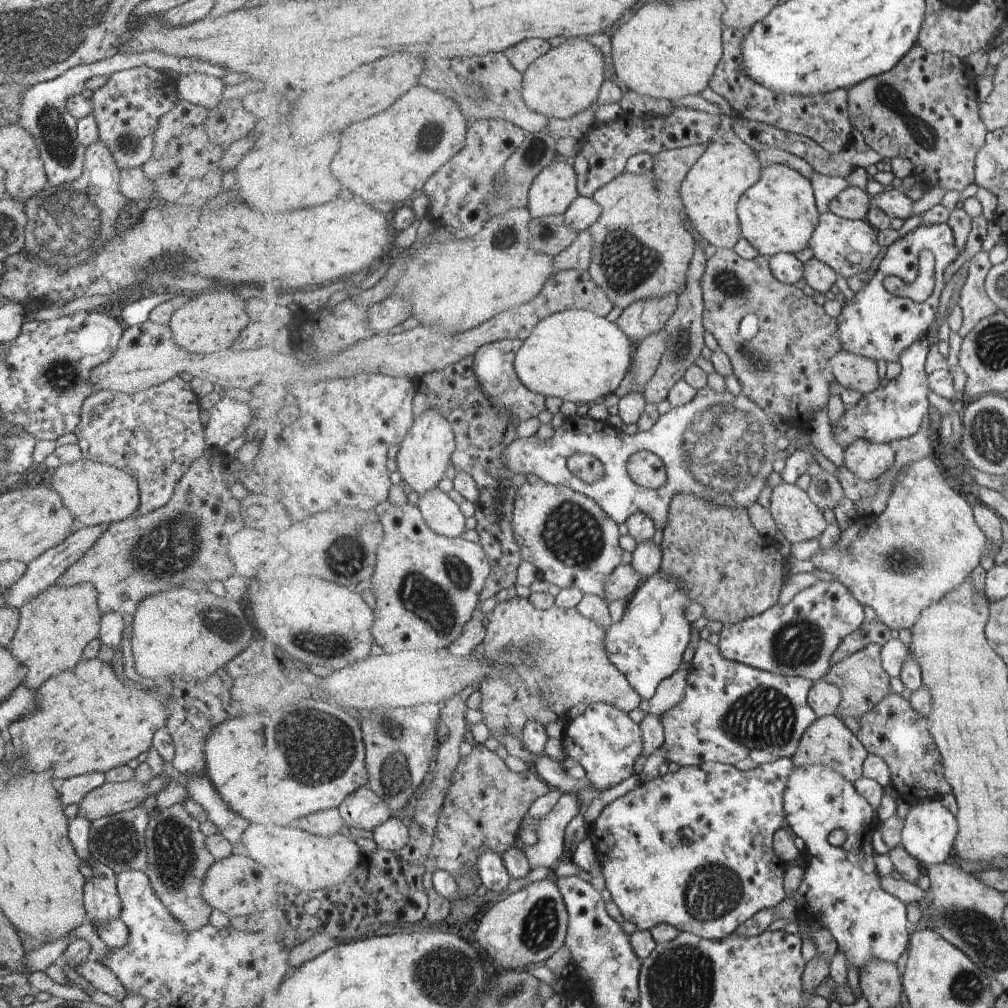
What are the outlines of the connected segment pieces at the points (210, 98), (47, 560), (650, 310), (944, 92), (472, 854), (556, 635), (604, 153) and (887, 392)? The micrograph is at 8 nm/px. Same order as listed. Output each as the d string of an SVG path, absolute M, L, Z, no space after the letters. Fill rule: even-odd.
M199 72L181 74L175 80L178 97L205 109L215 108L229 92L223 88L221 80Z
M99 524L97 526L91 527L76 527L71 535L68 535L60 544L48 549L43 552L40 556L37 556L34 560L31 560L26 564L26 570L23 575L15 584L13 584L8 589L5 589L1 596L4 599L4 605L7 608L15 608L19 610L25 602L29 602L31 598L35 598L39 592L45 591L47 588L54 585L55 580L69 567L75 560L79 560L85 550L95 544L97 536L101 536L101 532L107 528L108 524Z
M675 293L667 294L667 296L663 296L663 298L641 300L625 309L615 323L627 334L627 338L629 338L634 347L636 347L640 345L645 338L649 338L651 334L659 334L659 332L664 329L665 324L671 320L671 316L677 312L679 296L680 293Z
M916 45L890 72L873 76L849 89L849 116L853 127L863 134L872 150L891 160L907 158L913 162L920 182L960 193L976 183L976 159L986 146L989 132L979 114L977 92L969 86L971 82L963 59L949 52L927 52Z
M474 744L472 747L471 752L466 756L461 756L461 762L457 764L457 770L454 771L453 774L453 780L452 780L452 786L449 788L448 793L446 794L446 800L444 801L444 806L442 807L442 812L440 813L440 820L438 822L437 830L436 830L436 836L434 837L434 846L432 847L432 852L430 853L430 856L428 857L428 863L427 863L427 871L424 875L424 884L425 887L428 889L428 894L431 900L431 904L429 904L429 912L427 912L427 918L431 920L431 922L435 922L435 924L439 924L439 922L443 922L445 918L450 917L451 912L451 906L455 904L453 900L449 900L449 898L443 898L439 892L435 889L435 886L433 885L433 874L437 872L437 870L445 870L447 872L451 872L455 878L457 878L457 882L461 882L461 886L469 886L469 890L473 890L473 886L480 886L476 888L481 888L482 883L480 881L480 876L478 875L478 868L477 868L477 860L479 860L479 856L483 854L483 852L487 852L487 850L493 850L494 852L497 852L499 855L505 854L511 846L514 846L518 842L518 834L519 830L521 828L521 824L523 822L523 819L525 816L527 816L527 812L531 810L531 806L540 798L545 796L545 794L548 794L552 788L547 785L537 774L533 774L533 772L529 772L526 770L525 772L513 772L507 768L507 764L505 764L505 760L503 758L499 758L499 754L496 754L495 752L491 752L485 744Z
M516 596L507 602L500 602L484 616L482 620L487 630L483 649L487 654L503 656L509 642L518 645L518 649L529 648L529 658L525 662L518 662L511 674L501 672L501 680L481 682L478 689L481 696L478 709L482 715L482 723L490 735L499 739L501 736L511 734L520 737L524 735L524 728L530 720L537 720L547 726L551 722L567 719L568 713L575 707L585 704L592 706L597 703L615 705L625 713L633 713L641 706L641 694L630 684L624 673L612 664L607 656L607 631L597 622L582 616L575 608L567 609L554 605L548 610L537 609L526 597Z
M683 107L674 108L669 116L644 117L644 128L641 128L639 122L635 122L635 120L631 120L631 122L627 122L627 120L629 120L629 116L625 116L625 120L619 120L615 124L595 124L584 136L582 141L583 149L577 154L574 162L574 168L578 176L578 189L583 197L593 197L601 188L616 180L621 174L624 174L629 158L634 155L640 153L655 155L665 150L711 143L716 139L717 132L720 132L719 124L721 124L721 116L719 115L711 116L707 112L699 112L699 110Z
M927 336L919 338L911 344L899 360L902 373L889 381L885 388L870 395L865 395L856 407L848 406L838 423L832 428L834 440L847 449L857 440L871 440L872 442L894 444L903 438L916 434L923 424L923 418L929 414L929 375L925 372L925 360L929 354L929 340Z

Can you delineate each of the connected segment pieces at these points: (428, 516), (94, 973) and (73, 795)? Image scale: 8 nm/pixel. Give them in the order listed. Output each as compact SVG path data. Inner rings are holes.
M436 488L419 496L418 505L427 525L437 533L449 537L461 537L468 530L468 518L465 518L461 506Z
M93 957L79 964L76 972L94 989L107 994L116 1001L121 1001L126 996L125 988L121 986L117 976L107 966L97 963Z
M91 772L91 774L83 774L58 782L56 792L59 794L59 802L64 807L71 804L78 805L85 794L104 782L104 774L101 772Z

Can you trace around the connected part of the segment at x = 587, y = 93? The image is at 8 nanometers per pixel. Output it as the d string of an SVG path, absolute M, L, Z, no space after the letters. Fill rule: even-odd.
M571 37L533 61L523 76L521 96L529 110L545 118L571 118L599 99L606 82L605 55L587 37Z

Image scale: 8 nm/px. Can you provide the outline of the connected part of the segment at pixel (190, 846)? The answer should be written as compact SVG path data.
M182 804L158 809L158 814L148 816L144 831L147 858L145 874L157 900L167 908L173 920L177 920L185 932L199 930L208 924L212 909L201 899L200 890L207 868L214 859L205 849L204 836L197 823L184 810Z

